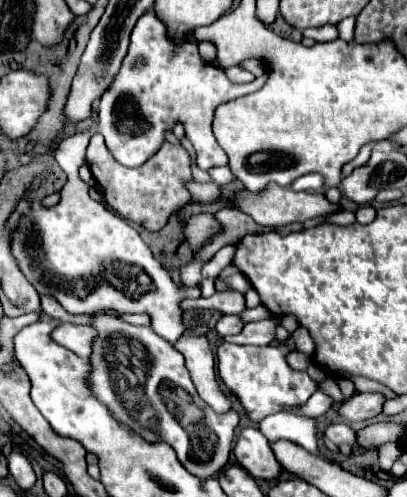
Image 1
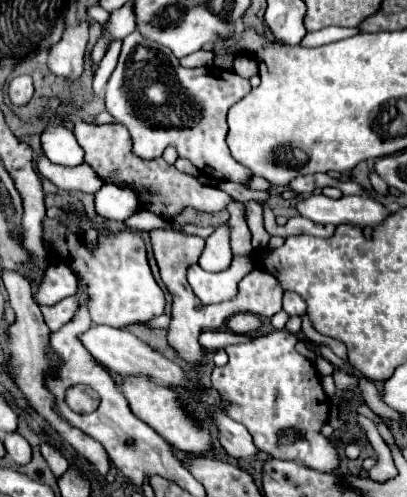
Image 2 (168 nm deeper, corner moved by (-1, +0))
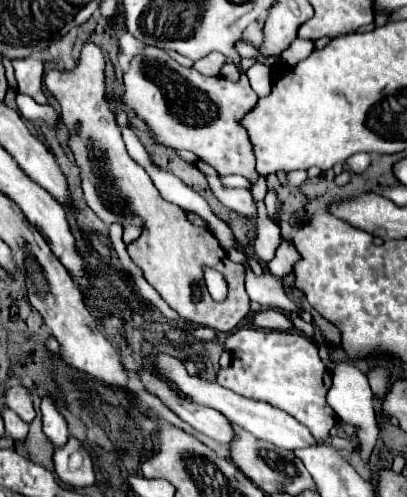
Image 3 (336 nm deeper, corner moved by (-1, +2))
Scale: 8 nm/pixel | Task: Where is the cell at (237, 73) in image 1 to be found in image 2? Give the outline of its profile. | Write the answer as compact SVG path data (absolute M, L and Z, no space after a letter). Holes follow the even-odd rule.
M238 54L236 60L234 60L234 72L244 76L244 78L250 78L254 74L258 74L258 64L252 56L248 54Z

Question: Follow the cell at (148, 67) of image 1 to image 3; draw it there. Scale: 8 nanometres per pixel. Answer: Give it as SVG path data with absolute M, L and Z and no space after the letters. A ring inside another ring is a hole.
M144 46L130 60L122 78L122 102L146 122L152 140L158 146L190 150L220 176L240 174L252 184L258 182L256 156L246 130L238 124L246 110L256 106L256 92L242 74L238 82L224 76L204 76L196 68L180 66L168 52L156 46Z

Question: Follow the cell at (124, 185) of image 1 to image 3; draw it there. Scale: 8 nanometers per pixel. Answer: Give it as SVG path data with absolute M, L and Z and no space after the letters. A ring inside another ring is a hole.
M28 56L22 60L12 62L16 70L16 80L18 80L18 90L22 94L32 96L40 104L48 104L48 98L42 92L42 60L36 56Z

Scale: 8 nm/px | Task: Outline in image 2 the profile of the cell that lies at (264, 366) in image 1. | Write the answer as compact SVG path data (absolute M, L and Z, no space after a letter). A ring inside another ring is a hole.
M272 330L246 344L228 346L230 360L226 366L212 370L212 386L228 400L226 414L248 428L260 452L274 458L300 460L318 472L336 472L340 466L338 448L320 432L332 406L322 390L318 370L296 350L298 342L300 338L288 330ZM288 428L298 430L298 434L294 442L280 444L280 434Z

